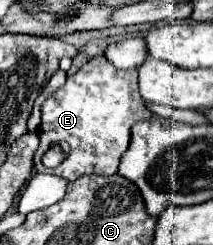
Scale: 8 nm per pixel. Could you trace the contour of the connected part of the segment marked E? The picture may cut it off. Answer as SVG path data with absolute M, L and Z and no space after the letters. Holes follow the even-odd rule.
M105 56L91 58L77 74L67 76L63 88L51 94L43 104L43 122L39 128L41 144L35 152L35 170L61 174L77 180L83 174L111 176L117 172L121 156L129 148L131 128L141 120L155 116L137 90L137 70L117 70ZM53 142L69 144L67 158L57 168L45 168L41 156Z

